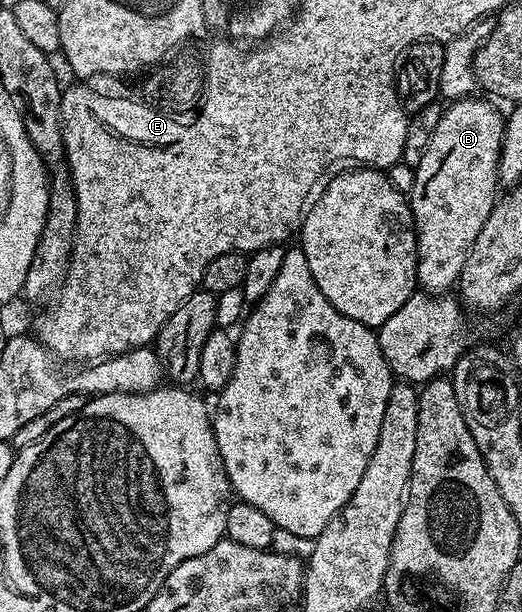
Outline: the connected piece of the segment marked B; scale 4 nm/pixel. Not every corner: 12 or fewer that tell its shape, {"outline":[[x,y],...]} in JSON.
{"outline":[[451,102],[413,170],[417,284],[442,295],[500,196],[505,118]]}

